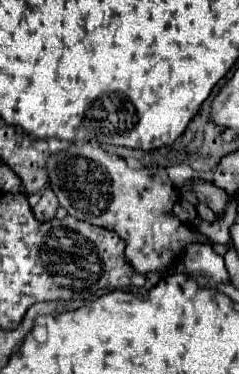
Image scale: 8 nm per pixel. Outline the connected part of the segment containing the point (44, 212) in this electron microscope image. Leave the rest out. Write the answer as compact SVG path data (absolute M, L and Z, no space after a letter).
M47 185L45 191L41 193L41 199L39 203L33 207L33 213L37 215L39 221L45 221L45 219L53 219L55 217L55 211L57 211L57 197L53 193L53 189Z

